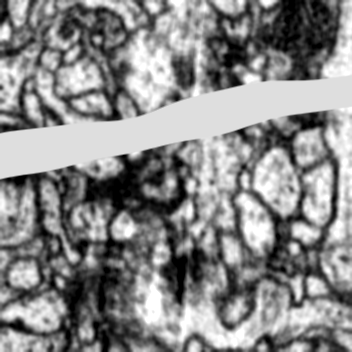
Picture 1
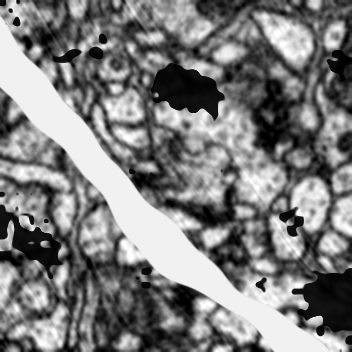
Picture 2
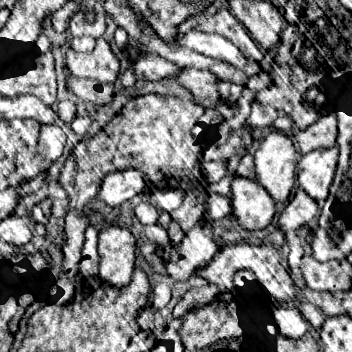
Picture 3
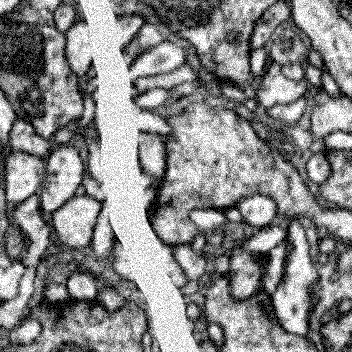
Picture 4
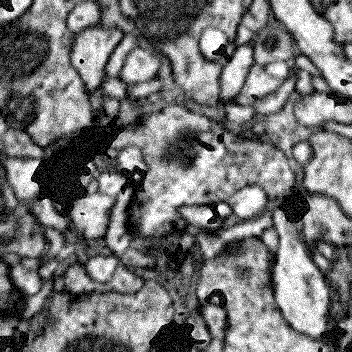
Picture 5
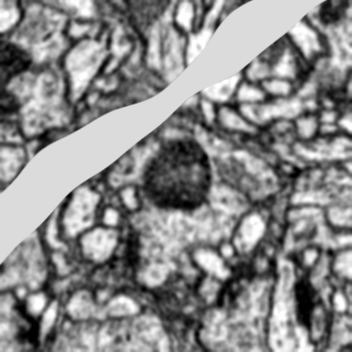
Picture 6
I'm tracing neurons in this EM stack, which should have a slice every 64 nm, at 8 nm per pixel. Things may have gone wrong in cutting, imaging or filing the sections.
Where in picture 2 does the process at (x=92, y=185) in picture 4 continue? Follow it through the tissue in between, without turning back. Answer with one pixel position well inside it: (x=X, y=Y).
(x=239, y=210)

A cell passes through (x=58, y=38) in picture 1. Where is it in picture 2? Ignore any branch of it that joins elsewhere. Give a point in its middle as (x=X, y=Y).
(x=115, y=68)

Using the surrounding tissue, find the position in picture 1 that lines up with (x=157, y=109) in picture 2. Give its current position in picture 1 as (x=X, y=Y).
(x=108, y=68)

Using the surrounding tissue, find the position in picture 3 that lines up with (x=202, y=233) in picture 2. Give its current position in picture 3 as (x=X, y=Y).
(x=162, y=197)

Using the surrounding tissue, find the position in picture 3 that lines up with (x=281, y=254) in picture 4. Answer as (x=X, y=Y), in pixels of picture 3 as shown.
(x=81, y=229)

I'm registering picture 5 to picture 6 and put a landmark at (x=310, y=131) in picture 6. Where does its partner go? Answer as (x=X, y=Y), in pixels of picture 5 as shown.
(x=307, y=96)

